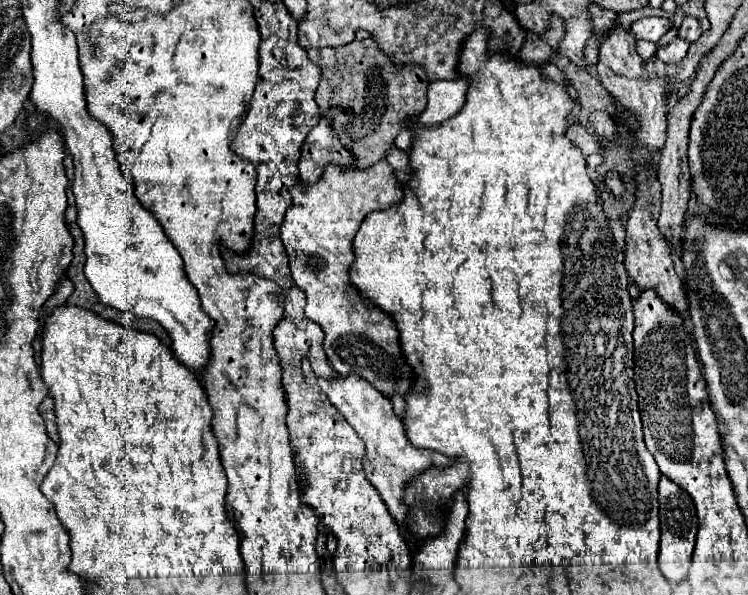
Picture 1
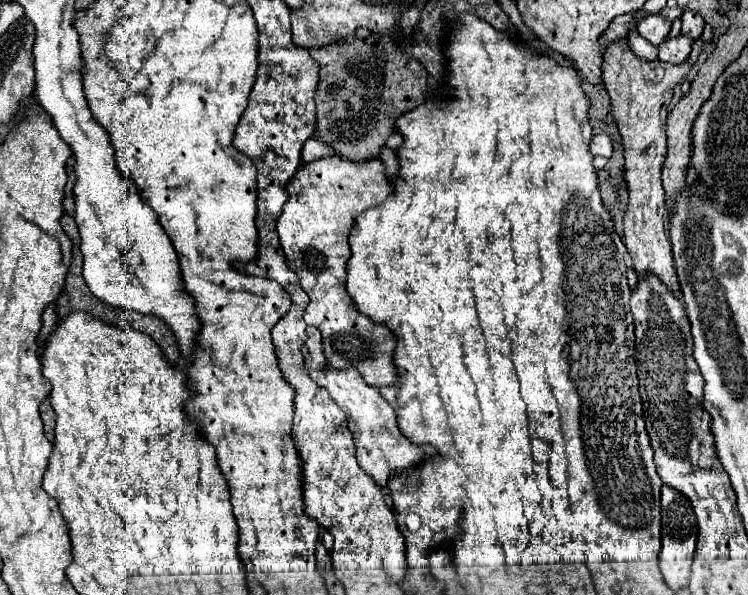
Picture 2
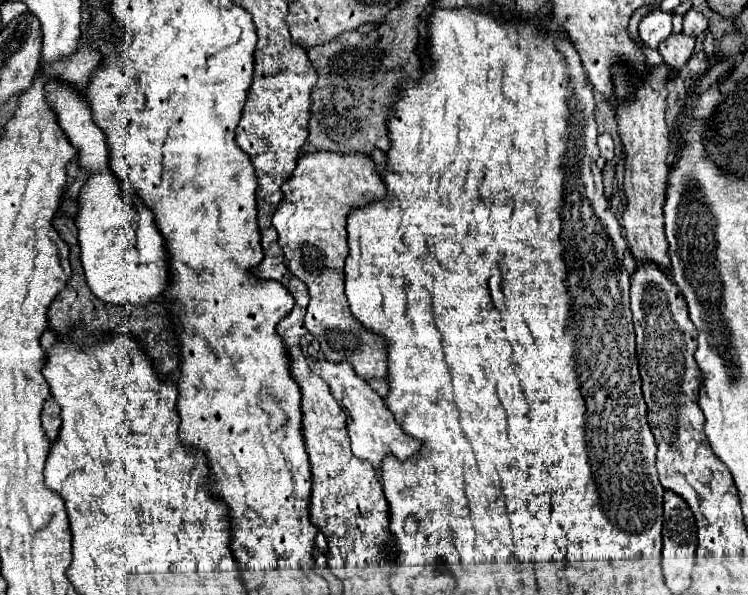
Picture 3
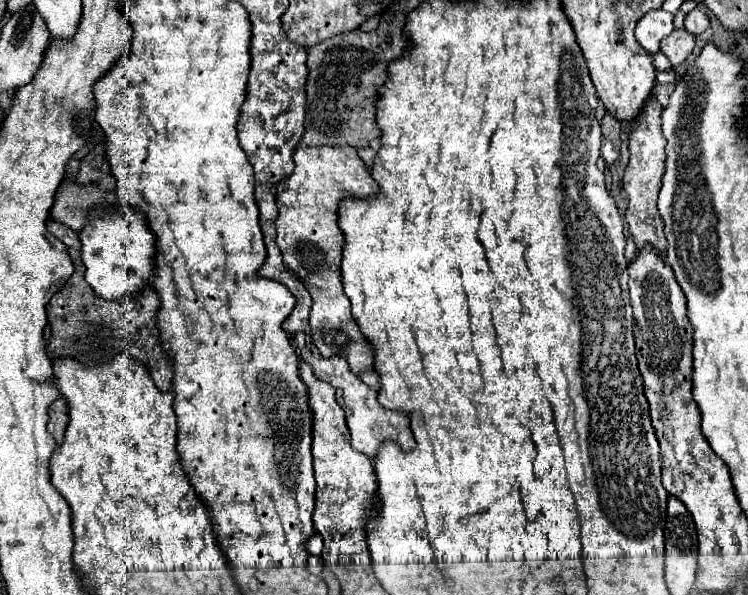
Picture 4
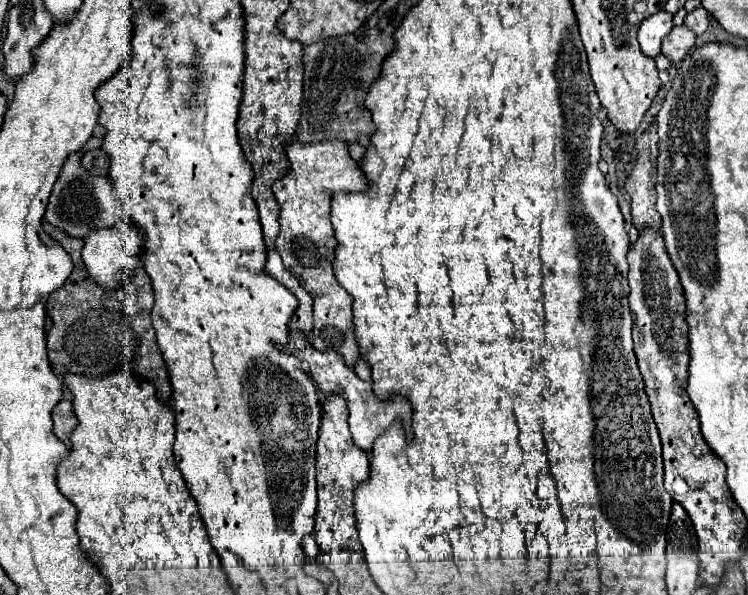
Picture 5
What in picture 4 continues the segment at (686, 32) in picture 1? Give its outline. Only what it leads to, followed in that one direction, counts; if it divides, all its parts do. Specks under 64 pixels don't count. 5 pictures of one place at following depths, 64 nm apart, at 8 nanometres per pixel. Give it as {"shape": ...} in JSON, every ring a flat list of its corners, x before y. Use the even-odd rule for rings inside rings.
{"shape":[[694,8,690,14,686,14,686,20,684,20,684,28,690,32,690,34,702,34,706,28,710,26,710,20,706,16,706,12,702,12,700,8]]}

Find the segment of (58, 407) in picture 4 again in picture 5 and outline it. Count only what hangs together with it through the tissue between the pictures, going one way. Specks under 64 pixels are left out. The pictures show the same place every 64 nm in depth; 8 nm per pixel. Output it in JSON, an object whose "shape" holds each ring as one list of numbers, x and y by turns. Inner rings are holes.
{"shape":[[68,398,60,400,52,412,52,418,54,418,54,430,56,430,56,436,70,448,70,434,76,426,76,414,74,414,74,408,72,408,72,402]]}

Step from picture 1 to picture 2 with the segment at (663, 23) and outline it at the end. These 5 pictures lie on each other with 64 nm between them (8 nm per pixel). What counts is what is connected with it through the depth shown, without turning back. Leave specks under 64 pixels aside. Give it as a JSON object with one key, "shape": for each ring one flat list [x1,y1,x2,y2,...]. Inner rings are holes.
{"shape":[[652,14,646,16,638,22,638,32,642,38,646,38,650,44,658,46,662,40,666,40,668,32,670,32,670,20,666,20,660,14]]}

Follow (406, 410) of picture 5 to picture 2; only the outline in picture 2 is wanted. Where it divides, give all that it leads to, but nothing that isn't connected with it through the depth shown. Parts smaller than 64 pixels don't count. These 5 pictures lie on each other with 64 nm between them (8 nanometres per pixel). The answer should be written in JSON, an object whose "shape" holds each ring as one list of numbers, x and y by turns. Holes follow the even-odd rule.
{"shape":[[326,366,320,372,320,384,330,392,332,400,348,414,348,430,354,438,356,448,356,460,358,464,380,484,386,488,388,476,392,472,402,472,404,468,410,468,428,456,434,456,436,450,432,446,418,446,410,442,396,424,394,408,380,396,380,392,368,384,364,384,360,372,356,368,332,368]]}

